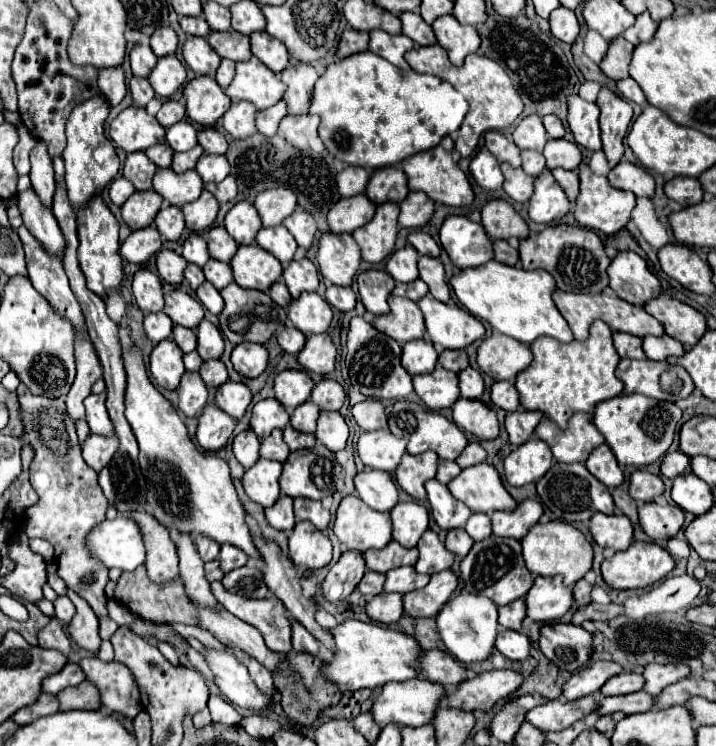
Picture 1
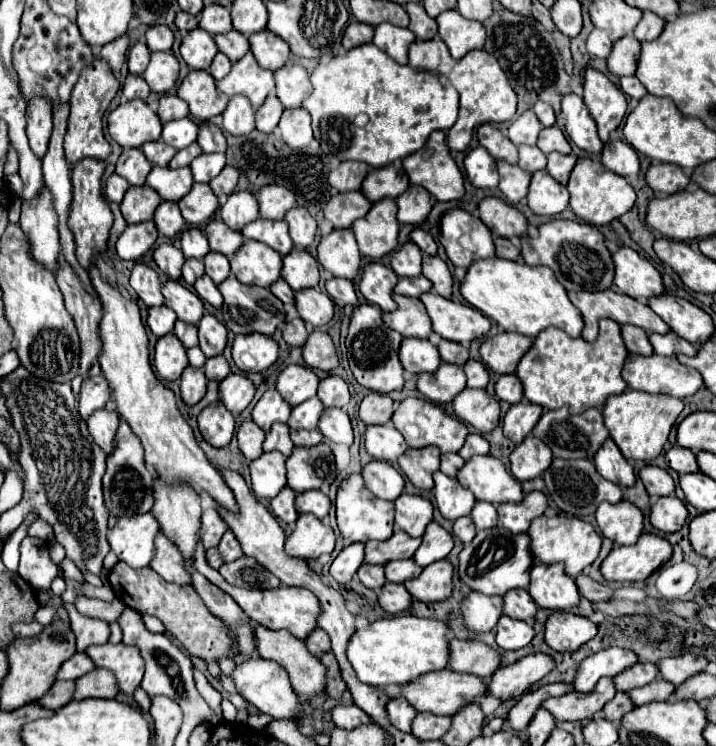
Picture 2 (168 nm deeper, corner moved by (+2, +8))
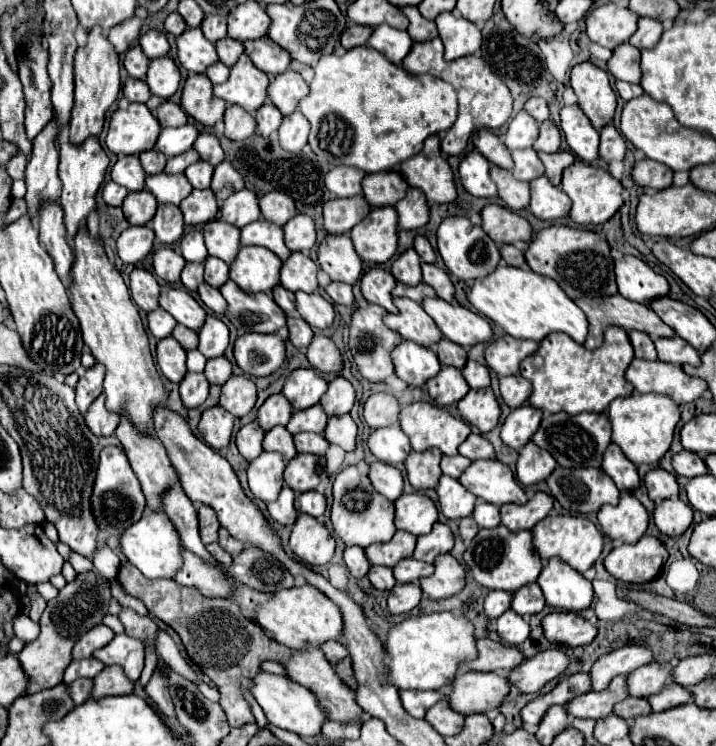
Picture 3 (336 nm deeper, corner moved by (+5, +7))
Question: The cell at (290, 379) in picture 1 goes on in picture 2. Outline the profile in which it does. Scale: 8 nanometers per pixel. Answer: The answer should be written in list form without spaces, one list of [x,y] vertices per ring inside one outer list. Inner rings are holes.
[[[289,364],[279,376],[277,376],[277,390],[283,396],[283,400],[291,406],[297,406],[317,392],[319,378],[309,366]]]

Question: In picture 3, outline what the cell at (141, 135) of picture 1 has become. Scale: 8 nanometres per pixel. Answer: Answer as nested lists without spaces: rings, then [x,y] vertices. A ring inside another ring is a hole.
[[[130,103],[128,109],[118,109],[110,119],[106,145],[116,155],[140,155],[156,147],[160,123],[146,105]]]

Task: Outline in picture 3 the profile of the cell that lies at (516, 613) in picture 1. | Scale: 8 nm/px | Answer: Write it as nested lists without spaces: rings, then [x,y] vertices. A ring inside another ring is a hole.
[[[528,583],[512,595],[512,609],[518,615],[534,615],[544,609],[546,601],[538,583]]]

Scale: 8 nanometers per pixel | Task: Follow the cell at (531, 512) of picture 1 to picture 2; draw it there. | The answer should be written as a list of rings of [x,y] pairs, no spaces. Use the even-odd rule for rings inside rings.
[[[529,492],[519,504],[499,504],[499,526],[513,534],[527,532],[533,518],[541,516],[547,508],[547,496],[543,492]]]

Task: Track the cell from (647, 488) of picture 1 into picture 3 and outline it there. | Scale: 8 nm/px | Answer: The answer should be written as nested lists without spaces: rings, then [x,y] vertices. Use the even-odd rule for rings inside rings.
[[[652,469],[646,473],[644,477],[644,483],[646,483],[646,489],[648,489],[648,495],[654,503],[660,503],[664,499],[670,499],[670,497],[676,497],[680,487],[678,487],[678,481],[672,473],[664,471],[664,469]]]

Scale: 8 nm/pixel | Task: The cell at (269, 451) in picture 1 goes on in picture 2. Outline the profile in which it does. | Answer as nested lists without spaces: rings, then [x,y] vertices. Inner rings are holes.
[[[273,424],[271,430],[269,430],[267,436],[265,436],[263,450],[265,450],[265,452],[277,450],[277,452],[281,452],[283,456],[289,456],[291,450],[293,450],[293,442],[291,442],[291,438],[289,438],[289,426],[287,426],[287,424]]]

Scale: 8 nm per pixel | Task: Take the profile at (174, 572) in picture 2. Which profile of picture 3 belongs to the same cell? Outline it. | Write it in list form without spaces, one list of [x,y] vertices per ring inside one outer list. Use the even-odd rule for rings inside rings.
[[[184,551],[184,563],[178,575],[174,577],[176,583],[186,587],[196,587],[204,597],[224,597],[228,599],[234,591],[234,583],[230,583],[228,575],[194,555],[192,551]]]

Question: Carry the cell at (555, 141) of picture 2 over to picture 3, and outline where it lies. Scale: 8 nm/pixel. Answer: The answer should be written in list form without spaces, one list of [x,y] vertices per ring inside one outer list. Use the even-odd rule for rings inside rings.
[[[552,119],[540,123],[540,137],[534,143],[534,149],[544,153],[556,153],[560,149],[560,129],[554,125]]]

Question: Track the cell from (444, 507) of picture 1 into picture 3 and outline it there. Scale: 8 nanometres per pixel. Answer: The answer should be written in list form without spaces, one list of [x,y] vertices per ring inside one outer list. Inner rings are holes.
[[[442,475],[436,491],[438,491],[440,509],[448,519],[462,519],[472,515],[472,509],[478,499],[468,489],[464,489],[458,479]]]

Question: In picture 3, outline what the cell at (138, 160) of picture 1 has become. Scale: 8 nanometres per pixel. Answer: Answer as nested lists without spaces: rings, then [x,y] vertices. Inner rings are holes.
[[[120,155],[116,165],[112,167],[112,181],[126,187],[128,191],[142,191],[144,189],[144,179],[146,179],[146,173],[138,161],[136,155],[130,155],[130,157],[124,157]]]

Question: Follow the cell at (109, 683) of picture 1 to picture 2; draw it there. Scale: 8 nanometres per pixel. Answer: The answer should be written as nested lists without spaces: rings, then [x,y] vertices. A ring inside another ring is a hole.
[[[101,644],[89,646],[85,654],[95,662],[99,668],[107,668],[117,678],[119,692],[131,696],[143,678],[143,658],[137,648],[125,644]]]

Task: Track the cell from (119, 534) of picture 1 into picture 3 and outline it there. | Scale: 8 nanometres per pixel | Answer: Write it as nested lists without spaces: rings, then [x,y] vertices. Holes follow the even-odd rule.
[[[148,511],[148,515],[144,515],[138,523],[128,527],[122,533],[120,545],[122,545],[122,553],[128,557],[128,561],[134,567],[138,567],[146,579],[174,579],[176,571],[182,567],[182,549],[184,547],[180,543],[180,535],[178,535],[174,523],[170,523],[170,519],[160,511]]]

